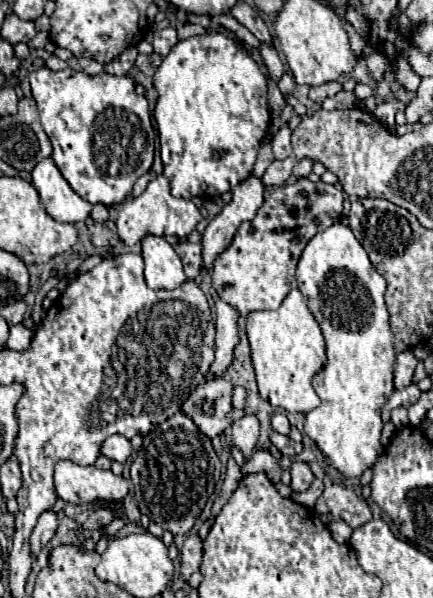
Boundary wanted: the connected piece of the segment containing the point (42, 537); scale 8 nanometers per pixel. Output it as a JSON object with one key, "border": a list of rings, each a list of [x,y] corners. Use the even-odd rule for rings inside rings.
{"border":[[[48,509],[48,511],[44,511],[40,515],[40,519],[38,519],[38,523],[36,523],[34,531],[32,531],[32,537],[30,537],[32,555],[38,555],[38,551],[42,549],[42,545],[46,545],[54,537],[58,525],[60,525],[60,519],[58,519],[56,511]]]}

